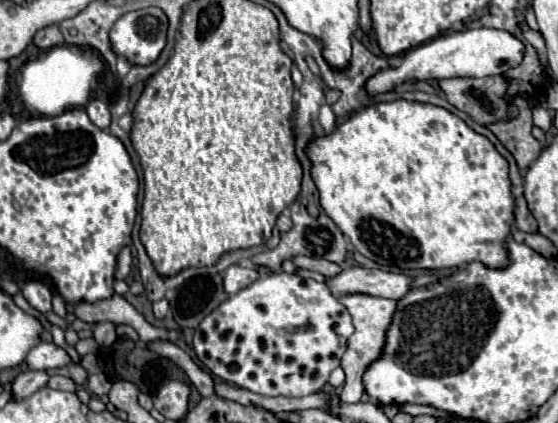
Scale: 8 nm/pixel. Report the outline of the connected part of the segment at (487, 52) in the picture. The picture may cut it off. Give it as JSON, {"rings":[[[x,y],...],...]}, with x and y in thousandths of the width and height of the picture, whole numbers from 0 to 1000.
{"rings":[[[837,69],[837,73],[808,73],[776,97],[765,97],[726,125],[715,158],[694,158],[668,173],[654,191],[654,220],[672,229],[676,220],[704,215],[726,191],[780,191],[797,182],[873,182],[873,177],[901,177],[909,163],[930,154],[937,139],[937,102],[930,87],[894,73],[894,69]]]}

